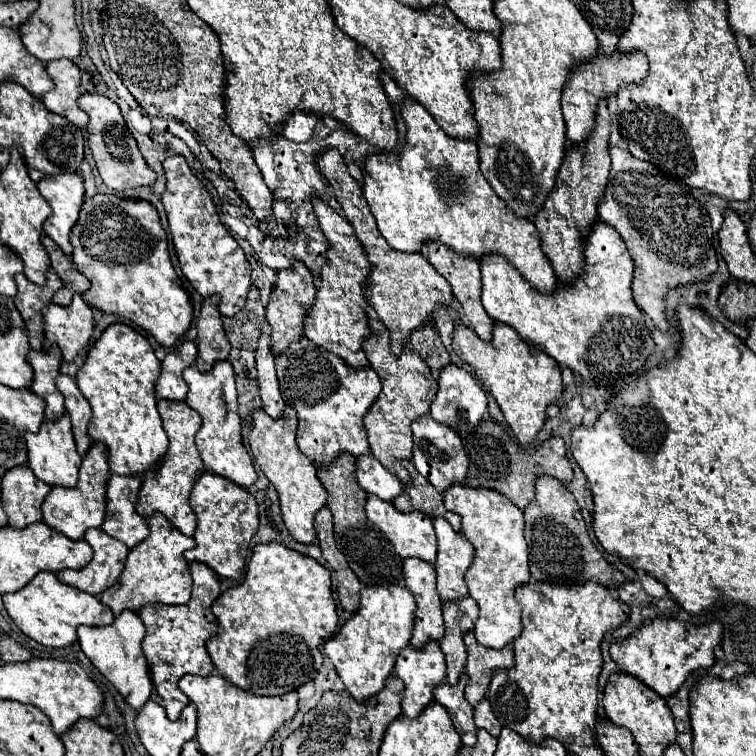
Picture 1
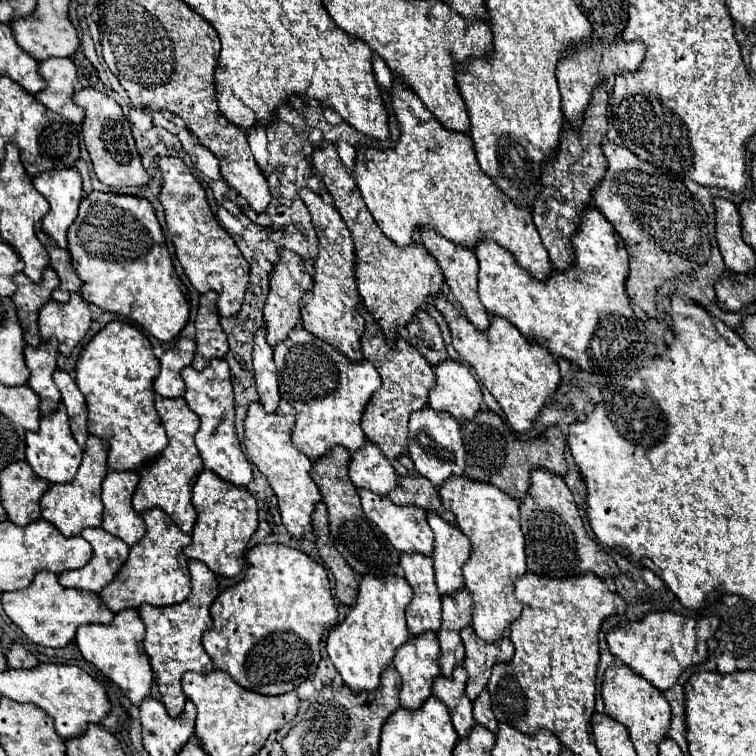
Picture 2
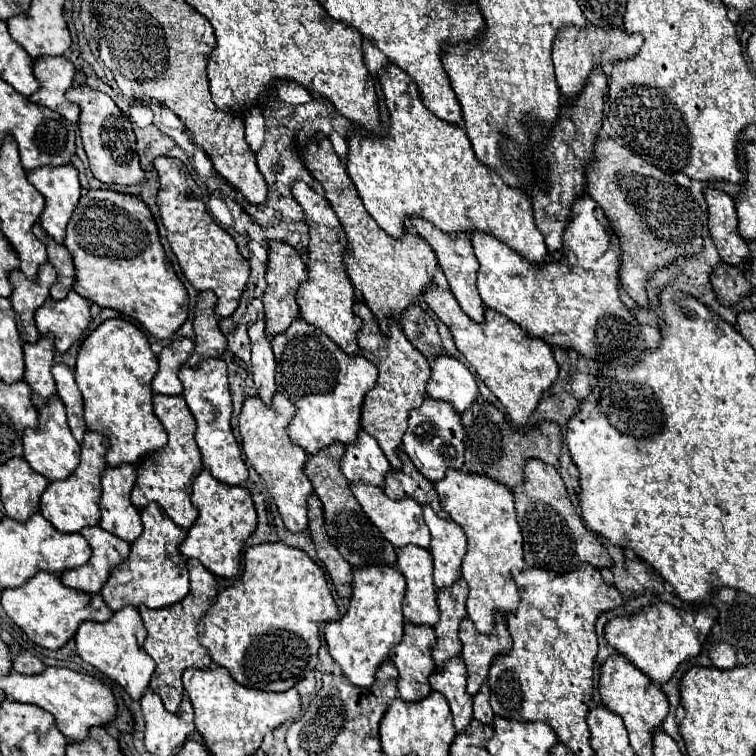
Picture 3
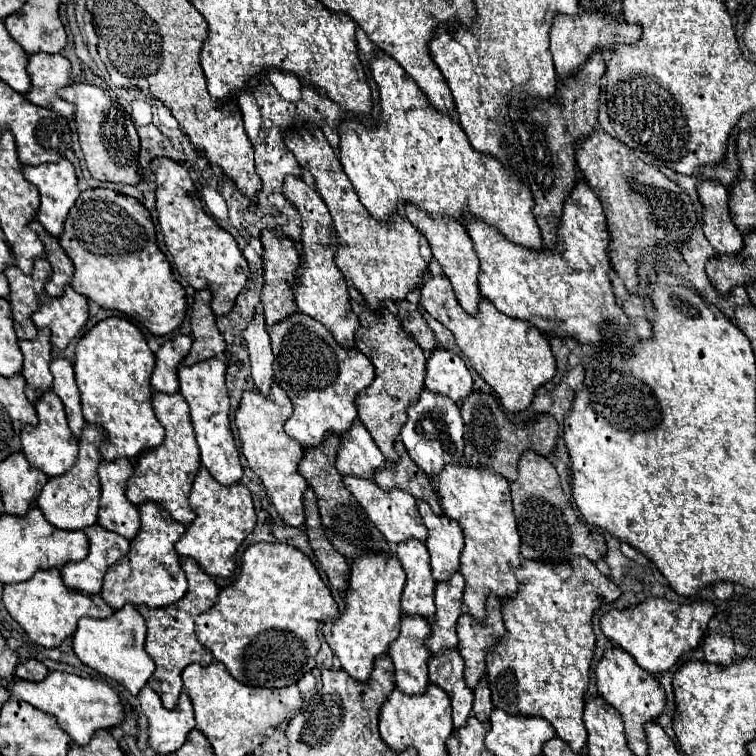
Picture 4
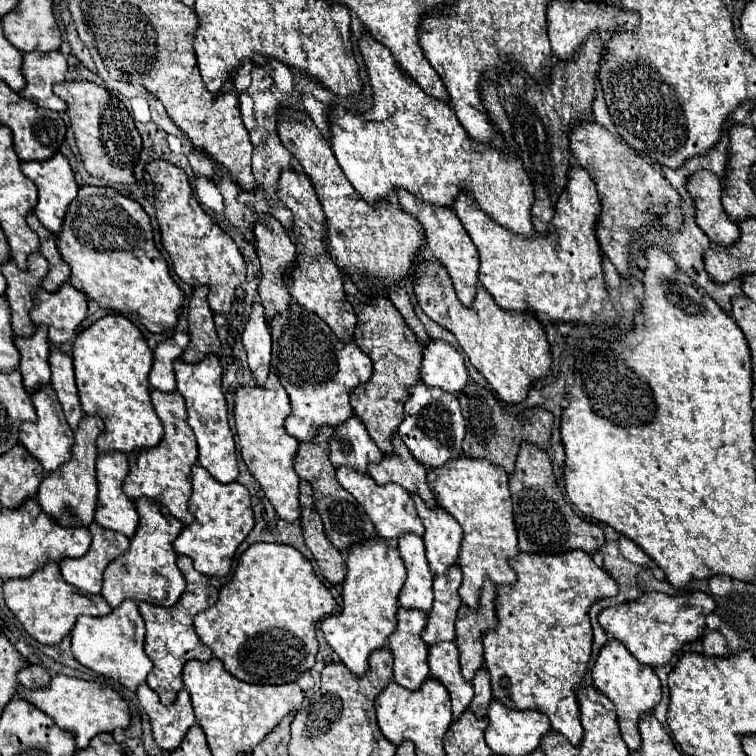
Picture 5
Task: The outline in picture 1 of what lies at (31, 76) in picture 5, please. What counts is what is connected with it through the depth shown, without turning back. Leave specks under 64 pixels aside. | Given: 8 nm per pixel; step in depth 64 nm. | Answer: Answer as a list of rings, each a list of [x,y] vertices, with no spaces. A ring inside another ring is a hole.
[[[66,58],[50,60],[46,64],[46,72],[54,80],[54,90],[40,96],[44,106],[50,112],[60,114],[60,116],[68,118],[70,122],[74,122],[76,126],[84,128],[88,124],[88,116],[76,102],[80,96],[80,88],[78,88],[80,86],[80,70],[78,70],[78,66]]]

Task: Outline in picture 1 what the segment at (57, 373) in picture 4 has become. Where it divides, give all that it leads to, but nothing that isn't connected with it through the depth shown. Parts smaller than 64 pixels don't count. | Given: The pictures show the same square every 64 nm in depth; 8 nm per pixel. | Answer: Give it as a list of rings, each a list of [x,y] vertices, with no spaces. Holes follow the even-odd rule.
[[[58,374],[56,378],[56,386],[58,390],[64,394],[64,406],[72,418],[72,432],[74,432],[74,440],[76,440],[76,446],[78,446],[78,452],[84,456],[92,444],[86,428],[88,428],[88,422],[92,418],[92,410],[90,410],[90,404],[88,400],[82,396],[82,392],[78,390],[76,382],[66,376],[66,374]]]

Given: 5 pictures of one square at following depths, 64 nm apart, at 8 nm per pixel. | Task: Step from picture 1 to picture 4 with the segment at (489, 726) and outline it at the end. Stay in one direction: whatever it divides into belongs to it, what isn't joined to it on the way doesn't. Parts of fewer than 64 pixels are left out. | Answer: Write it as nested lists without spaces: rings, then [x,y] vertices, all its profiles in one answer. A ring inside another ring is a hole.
[[[486,676],[480,678],[478,686],[474,688],[474,706],[472,706],[472,714],[478,718],[478,720],[488,720],[490,718],[490,712],[492,712],[492,698],[490,698],[490,688],[488,688],[488,680]]]

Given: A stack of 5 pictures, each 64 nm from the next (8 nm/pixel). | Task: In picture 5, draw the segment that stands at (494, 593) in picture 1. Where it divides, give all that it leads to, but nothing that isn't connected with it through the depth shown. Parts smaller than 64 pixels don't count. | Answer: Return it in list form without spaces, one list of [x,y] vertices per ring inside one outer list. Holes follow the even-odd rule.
[[[458,456],[454,460],[448,460],[440,468],[428,470],[426,480],[438,504],[446,508],[464,530],[464,540],[458,554],[458,566],[464,578],[458,588],[458,594],[464,604],[476,608],[480,586],[486,578],[492,580],[496,586],[514,584],[516,580],[516,574],[508,564],[508,558],[514,558],[518,554],[508,474],[500,466],[494,466],[484,458]]]

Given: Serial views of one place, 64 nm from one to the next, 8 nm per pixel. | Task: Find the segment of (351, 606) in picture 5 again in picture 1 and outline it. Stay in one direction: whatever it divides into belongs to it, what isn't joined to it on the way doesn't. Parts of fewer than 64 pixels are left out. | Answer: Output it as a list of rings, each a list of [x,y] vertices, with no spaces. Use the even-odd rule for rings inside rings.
[[[370,584],[360,590],[358,610],[324,644],[328,658],[336,666],[338,676],[344,680],[344,686],[354,700],[362,702],[384,688],[386,678],[392,674],[396,656],[410,642],[414,624],[412,616],[414,616],[414,596],[406,586]]]

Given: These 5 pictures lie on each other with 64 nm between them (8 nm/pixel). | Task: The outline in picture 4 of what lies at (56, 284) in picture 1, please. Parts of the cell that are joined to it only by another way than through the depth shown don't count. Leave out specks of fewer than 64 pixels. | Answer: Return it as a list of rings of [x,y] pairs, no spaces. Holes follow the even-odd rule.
[[[46,258],[34,260],[32,274],[22,274],[16,266],[8,266],[4,276],[10,282],[10,306],[14,314],[14,330],[20,340],[32,340],[38,330],[32,322],[32,312],[38,310],[38,294],[44,290],[44,282],[50,278],[50,262]]]

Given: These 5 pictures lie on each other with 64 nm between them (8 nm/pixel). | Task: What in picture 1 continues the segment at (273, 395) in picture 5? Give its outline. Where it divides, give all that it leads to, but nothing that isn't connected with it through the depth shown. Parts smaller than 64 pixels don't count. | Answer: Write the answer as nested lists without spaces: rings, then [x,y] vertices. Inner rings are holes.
[[[286,406],[284,414],[280,418],[270,418],[262,408],[254,410],[252,414],[252,430],[248,436],[250,450],[254,462],[260,466],[260,470],[266,474],[270,484],[276,488],[280,498],[280,510],[282,520],[288,528],[288,532],[302,544],[312,544],[316,540],[314,530],[314,514],[326,506],[326,490],[318,482],[316,466],[298,450],[296,446],[296,412],[294,408]]]

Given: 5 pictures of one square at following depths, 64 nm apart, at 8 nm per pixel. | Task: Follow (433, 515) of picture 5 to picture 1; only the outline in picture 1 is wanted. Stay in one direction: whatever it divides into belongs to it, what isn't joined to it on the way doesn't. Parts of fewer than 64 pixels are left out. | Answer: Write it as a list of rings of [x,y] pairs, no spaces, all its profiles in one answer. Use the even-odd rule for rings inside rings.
[[[440,516],[432,518],[432,526],[436,530],[438,540],[438,556],[434,568],[438,574],[440,600],[446,602],[468,596],[464,572],[468,570],[474,558],[472,544],[460,532],[454,532],[452,526]]]

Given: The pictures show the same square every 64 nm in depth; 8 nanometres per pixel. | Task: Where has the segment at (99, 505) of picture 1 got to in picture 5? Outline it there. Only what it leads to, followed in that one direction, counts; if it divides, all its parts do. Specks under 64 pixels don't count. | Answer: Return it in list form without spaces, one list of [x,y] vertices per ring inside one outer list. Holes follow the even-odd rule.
[[[86,416],[82,418],[82,422],[78,424],[78,430],[74,432],[74,446],[72,446],[72,456],[70,460],[66,460],[66,464],[62,464],[62,468],[48,472],[44,476],[44,480],[38,486],[38,502],[40,506],[46,510],[48,516],[56,518],[58,522],[76,526],[76,524],[90,524],[94,518],[94,504],[96,504],[96,438],[104,432],[104,424],[102,420],[98,420],[98,416]]]

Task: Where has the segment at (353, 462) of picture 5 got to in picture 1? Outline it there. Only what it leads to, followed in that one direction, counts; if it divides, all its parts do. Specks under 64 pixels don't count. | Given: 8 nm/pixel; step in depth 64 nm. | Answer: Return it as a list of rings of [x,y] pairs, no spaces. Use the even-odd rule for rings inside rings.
[[[372,454],[356,458],[356,482],[368,494],[380,496],[386,502],[392,502],[398,492],[402,492],[402,482],[392,476]]]

